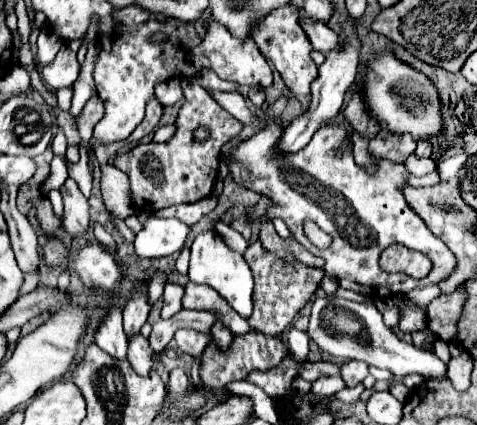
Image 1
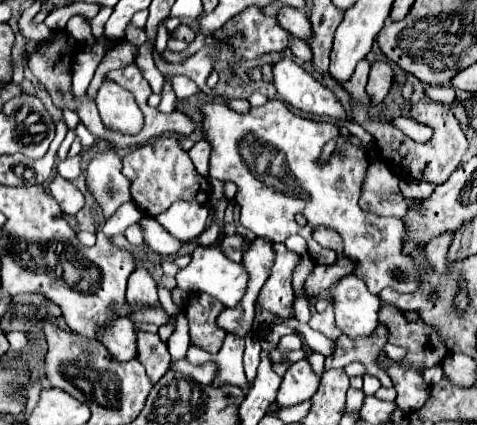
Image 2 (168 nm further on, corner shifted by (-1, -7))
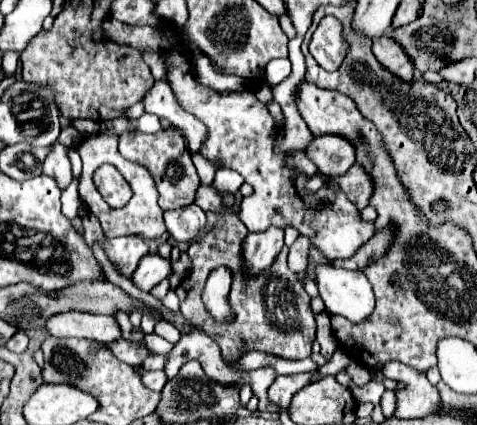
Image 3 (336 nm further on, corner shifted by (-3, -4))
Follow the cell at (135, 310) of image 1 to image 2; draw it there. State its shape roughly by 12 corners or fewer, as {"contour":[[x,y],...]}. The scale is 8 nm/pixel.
{"contour":[[148,269],[130,275],[126,301],[156,305],[158,285]]}

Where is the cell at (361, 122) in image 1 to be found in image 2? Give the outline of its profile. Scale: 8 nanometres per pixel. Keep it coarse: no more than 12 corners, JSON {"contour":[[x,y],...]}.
{"contour":[[388,61],[372,63],[366,93],[372,105],[388,95],[394,69]]}

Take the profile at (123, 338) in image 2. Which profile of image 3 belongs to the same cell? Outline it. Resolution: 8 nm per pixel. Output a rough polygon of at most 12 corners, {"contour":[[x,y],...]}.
{"contour":[[52,316],[46,332],[110,344],[122,338],[114,316]]}

